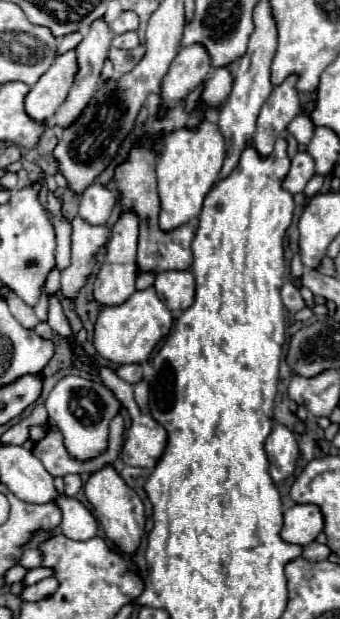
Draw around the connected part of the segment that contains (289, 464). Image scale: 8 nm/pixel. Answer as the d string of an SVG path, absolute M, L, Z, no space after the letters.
M275 425L265 441L265 453L271 463L271 477L275 485L281 485L295 473L299 447L293 433L285 425Z

